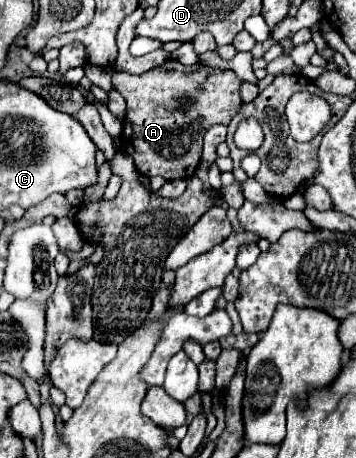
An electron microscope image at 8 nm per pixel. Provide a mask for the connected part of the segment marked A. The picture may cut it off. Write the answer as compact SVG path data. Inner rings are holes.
M167 59L163 65L153 67L141 75L115 73L113 87L127 101L121 147L135 159L137 171L147 177L193 177L201 161L203 135L207 133L207 129L217 123L229 125L229 121L243 105L243 99L239 95L241 79L233 71L207 67L203 63L183 65L175 59ZM199 87L203 87L203 91L199 91ZM183 95L191 99L185 113L183 109L179 109L179 101Z

